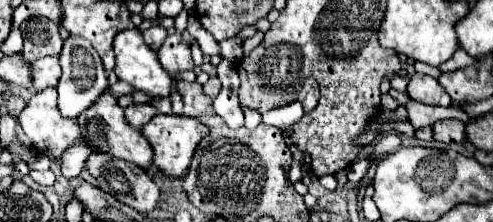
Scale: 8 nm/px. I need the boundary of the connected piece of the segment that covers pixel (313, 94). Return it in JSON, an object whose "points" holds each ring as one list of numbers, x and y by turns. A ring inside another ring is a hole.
{"points":[[308,78,304,82,302,92,298,94,297,101,302,103,305,114,314,110,316,104,318,104,318,82,312,80,312,78]]}

